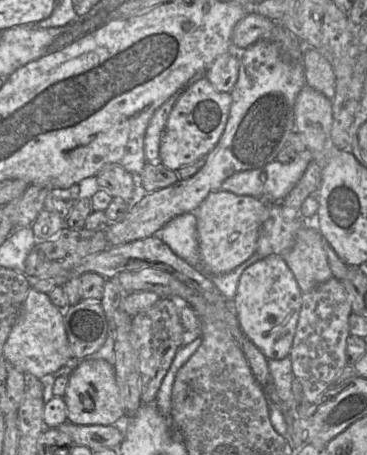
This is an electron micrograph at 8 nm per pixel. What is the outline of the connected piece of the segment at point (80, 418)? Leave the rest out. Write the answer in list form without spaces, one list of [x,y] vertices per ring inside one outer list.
[[[104,359],[80,363],[69,375],[64,394],[67,421],[78,425],[118,425],[125,418],[125,405],[116,382],[115,369]]]

